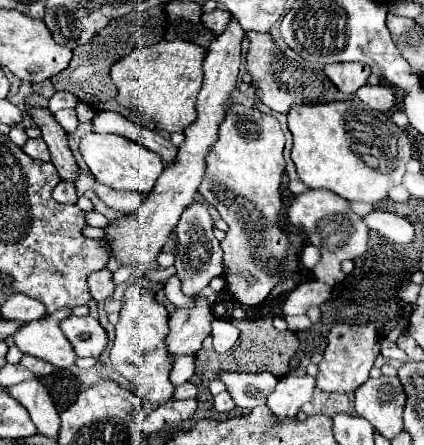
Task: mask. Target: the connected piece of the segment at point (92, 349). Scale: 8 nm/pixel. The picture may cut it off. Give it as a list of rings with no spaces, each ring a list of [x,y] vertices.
[[[70,316],[60,322],[60,328],[72,344],[78,358],[98,358],[108,344],[106,330],[98,324],[98,320],[90,316]]]

